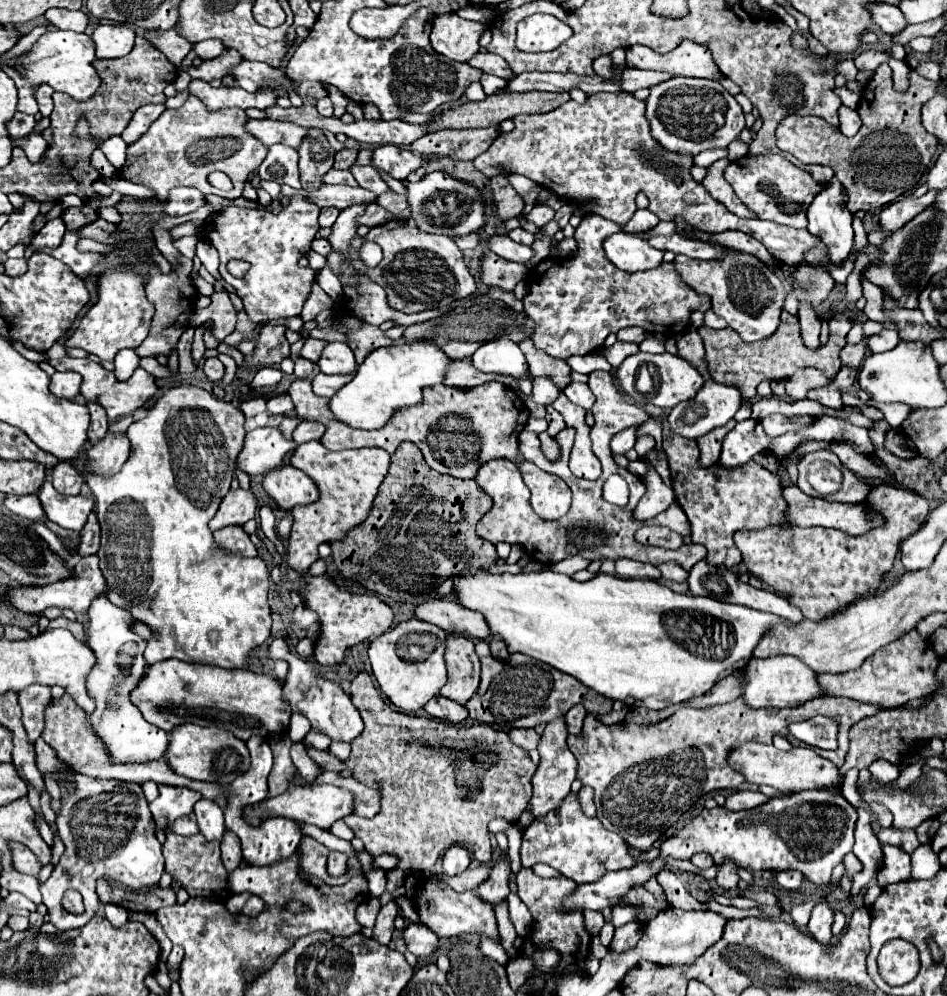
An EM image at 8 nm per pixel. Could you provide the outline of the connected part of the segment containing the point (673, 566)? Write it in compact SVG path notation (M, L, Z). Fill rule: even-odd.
M668 561L668 563L660 563L658 565L660 573L662 573L662 579L668 579L668 581L676 581L676 583L682 583L688 579L688 571L682 569L678 563L674 561Z

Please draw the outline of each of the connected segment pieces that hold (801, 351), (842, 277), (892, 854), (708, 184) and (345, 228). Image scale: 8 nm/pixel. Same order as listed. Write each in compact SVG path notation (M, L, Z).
M836 319L830 321L830 339L826 347L820 347L816 351L810 351L802 343L800 327L798 323L786 323L780 325L778 331L768 337L768 341L754 341L754 343L744 343L736 331L732 329L708 329L702 327L698 329L700 337L704 339L706 355L704 361L708 363L708 371L716 383L726 383L726 385L738 385L744 399L754 399L756 397L756 387L764 379L788 379L792 377L798 369L804 367L814 367L822 371L828 379L834 379L836 373L840 371L840 351L846 345L846 333L850 331L854 323L848 319Z
M846 261L846 265L844 267L830 267L831 275L834 275L834 279L838 281L838 283L844 283L846 281L846 277L852 273L852 269L854 269L854 265L850 263L850 261Z
M882 845L882 867L878 871L878 885L884 889L886 885L910 879L910 855L894 845Z
M728 159L716 161L712 167L708 167L708 177L702 181L702 185L708 189L708 193L720 201L722 205L726 205L726 209L730 209L734 215L738 217L746 217L746 219L758 219L758 215L754 215L750 209L746 209L738 197L734 197L734 191L730 189L730 185L724 181L722 173L728 167Z
M354 205L346 211L342 211L332 227L332 233L328 237L328 241L332 243L332 249L338 253L346 253L350 241L356 235L356 217L360 217L360 213L366 209L366 205Z

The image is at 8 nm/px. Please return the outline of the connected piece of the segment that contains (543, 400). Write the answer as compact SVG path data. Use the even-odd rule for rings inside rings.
M544 377L533 378L531 398L536 403L540 403L540 405L552 405L556 401L558 393L560 393L560 389L552 381L548 381Z

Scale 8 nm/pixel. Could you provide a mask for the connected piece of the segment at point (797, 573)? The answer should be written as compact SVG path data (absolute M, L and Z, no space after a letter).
M894 485L872 487L868 503L884 515L884 527L872 529L862 537L850 537L838 529L824 527L768 527L762 531L738 531L734 543L742 553L742 563L752 575L762 579L776 593L790 599L792 605L800 607L804 617L820 621L850 605L858 595L874 593L886 571L890 571L898 543L908 535L916 533L930 505L924 497L914 491L900 489Z

